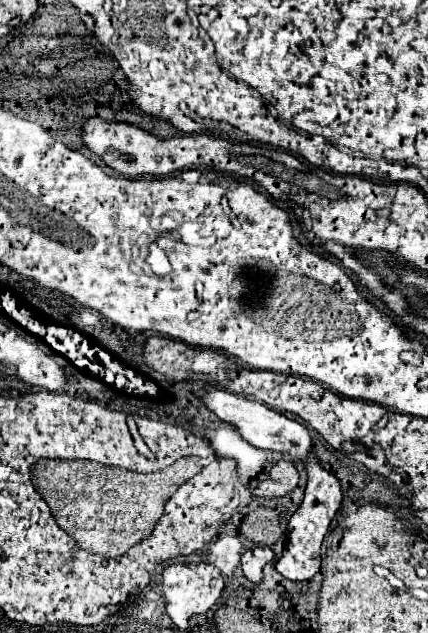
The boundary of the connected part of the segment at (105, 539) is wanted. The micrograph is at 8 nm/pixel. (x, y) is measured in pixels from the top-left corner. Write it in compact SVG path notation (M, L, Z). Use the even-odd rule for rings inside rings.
M182 457L158 473L134 473L122 467L106 467L90 459L44 459L32 465L30 477L38 485L38 493L50 507L54 525L72 541L90 553L116 557L126 553L134 543L146 539L158 525L166 501L176 489L192 479L210 459Z

